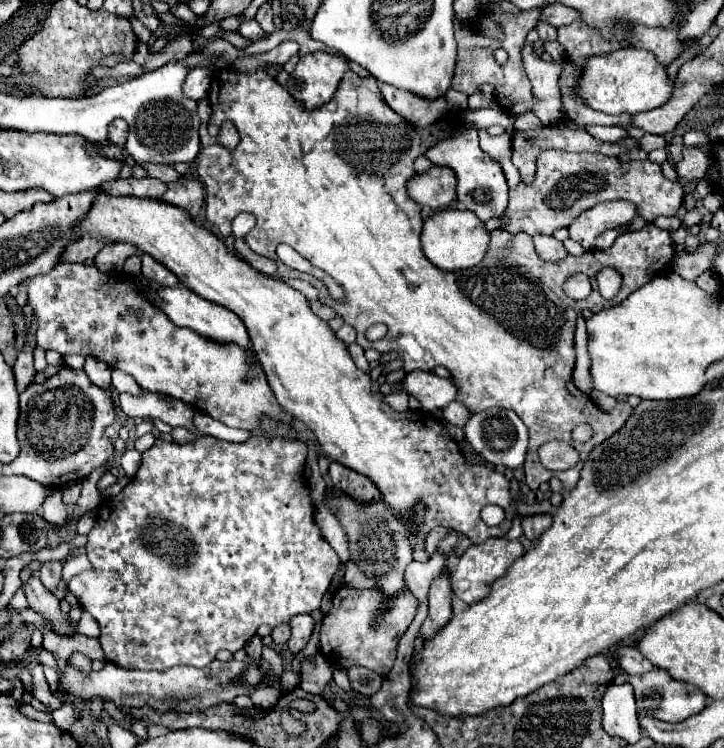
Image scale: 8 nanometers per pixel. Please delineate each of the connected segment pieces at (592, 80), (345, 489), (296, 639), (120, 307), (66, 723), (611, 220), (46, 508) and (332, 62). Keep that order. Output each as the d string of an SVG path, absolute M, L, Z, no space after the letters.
M626 47L608 55L590 57L588 65L584 67L578 91L588 107L608 113L608 115L620 115L630 113L636 115L640 111L656 109L672 97L674 81L670 81L666 65L662 65L654 53L638 49L638 47Z
M330 463L328 475L332 479L334 489L338 489L342 493L358 497L360 501L380 499L378 487L366 475L360 475L360 473L352 471L352 469L348 469L348 467L340 465L340 463Z
M296 615L296 617L292 617L290 627L292 627L292 637L288 641L288 647L292 653L300 653L306 647L306 643L310 641L314 621L310 615Z
M58 263L50 273L26 279L26 289L28 305L38 321L36 341L42 349L94 357L132 375L142 389L180 399L228 427L258 429L260 415L282 417L282 407L260 365L250 365L236 345L218 345L176 327L124 273L108 275L96 265Z
M64 703L60 709L52 711L51 715L53 717L53 723L64 731L70 728L75 718L73 708L66 703Z
M608 201L584 211L570 225L570 239L578 241L584 249L592 249L594 239L606 229L618 229L640 217L632 201Z
M52 489L52 493L44 501L46 501L46 503L42 503L42 515L44 515L44 519L48 519L52 523L66 523L68 521L60 489Z
M316 51L300 57L286 85L292 97L302 101L308 109L316 109L334 97L346 71L350 71L350 65L344 57Z

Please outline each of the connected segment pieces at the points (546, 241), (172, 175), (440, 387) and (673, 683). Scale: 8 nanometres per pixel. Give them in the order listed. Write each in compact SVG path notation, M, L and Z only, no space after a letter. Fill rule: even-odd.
M534 235L532 237L534 239L534 247L536 247L536 253L544 259L544 261L560 261L564 255L568 255L566 253L566 249L564 249L564 245L558 241L558 239L554 239L552 235Z
M142 165L148 169L148 175L162 179L166 183L172 183L176 179L180 179L180 173L176 173L176 169L172 165Z
M412 371L404 377L404 391L414 395L426 411L444 409L456 399L456 385L452 379L442 379L430 371Z
M654 667L652 671L642 673L642 675L628 677L628 681L634 687L638 713L658 719L658 721L664 721L664 723L682 723L688 717L700 713L708 703L708 695L704 695L696 685L672 679L672 675L668 675L668 671L660 669L660 667Z

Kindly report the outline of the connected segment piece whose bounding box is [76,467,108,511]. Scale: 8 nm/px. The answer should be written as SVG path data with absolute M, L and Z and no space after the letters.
M108 467L98 469L96 473L90 473L90 475L86 477L84 487L82 487L82 493L80 493L78 501L76 501L76 507L86 509L86 511L94 511L94 509L100 505L100 491L96 489L96 483L98 483L98 479L102 477L102 473L104 473L106 469L108 469Z

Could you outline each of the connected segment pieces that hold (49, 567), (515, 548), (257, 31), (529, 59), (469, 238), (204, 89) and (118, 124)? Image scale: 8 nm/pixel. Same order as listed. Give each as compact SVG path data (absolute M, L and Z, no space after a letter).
M62 561L42 563L42 567L38 571L38 577L48 591L54 591L60 585L60 579L62 579Z
M488 539L480 545L470 545L464 555L460 557L454 573L452 573L452 591L454 595L466 603L472 605L480 599L484 599L484 595L490 593L490 585L502 577L506 573L506 569L524 553L524 547L520 541L510 541L510 539Z
M242 17L242 23L240 23L238 31L244 37L250 37L250 39L262 39L262 37L266 37L266 33L260 29L258 21L256 19L248 19L248 17Z
M524 43L522 47L522 61L524 61L524 71L532 83L532 93L538 99L534 105L536 117L542 121L542 125L552 125L562 119L562 101L560 101L560 87L558 87L558 77L562 73L564 63L544 63L536 49L534 43Z
M444 209L424 221L420 243L422 243L422 251L424 251L426 259L432 265L436 265L438 269L462 271L462 269L474 267L482 261L486 247L488 247L488 231L484 229L484 223L472 211Z
M190 69L190 73L186 75L184 79L184 85L182 85L182 93L188 97L188 99L204 99L208 97L208 91L210 91L210 77L212 77L212 69Z
M116 119L108 127L108 141L120 148L123 148L128 137L129 126L124 119Z

